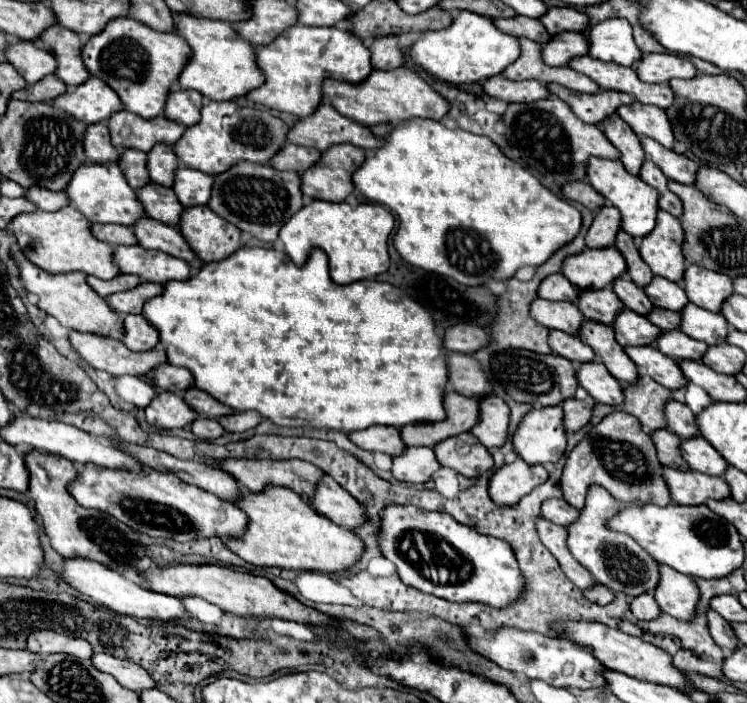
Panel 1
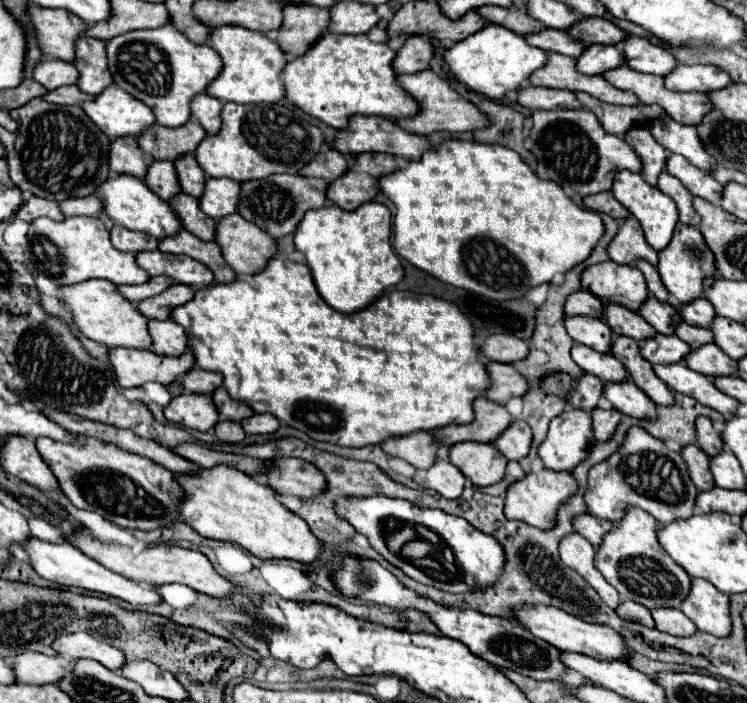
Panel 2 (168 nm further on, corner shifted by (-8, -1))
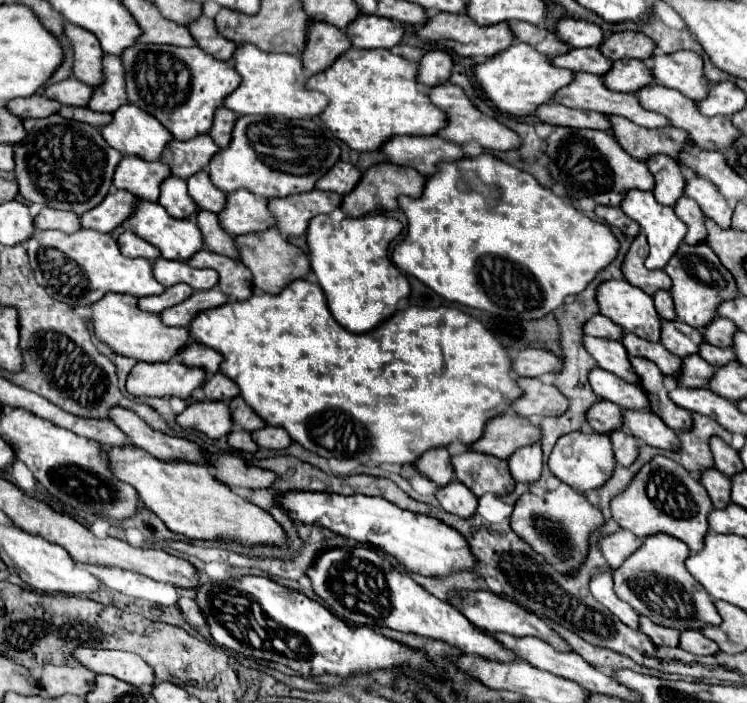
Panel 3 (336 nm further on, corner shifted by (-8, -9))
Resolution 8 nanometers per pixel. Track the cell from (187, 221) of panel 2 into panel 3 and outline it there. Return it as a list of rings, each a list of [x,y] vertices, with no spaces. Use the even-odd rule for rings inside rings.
[[[199,210],[197,212],[197,226],[205,238],[205,248],[229,258],[239,258],[239,250],[235,246],[235,238],[229,236],[229,232],[225,232],[221,228],[221,224],[217,224],[217,214],[207,212],[207,210]]]

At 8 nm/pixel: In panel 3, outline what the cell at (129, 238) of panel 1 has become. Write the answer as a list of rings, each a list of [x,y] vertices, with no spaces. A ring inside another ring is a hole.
[[[125,230],[125,232],[119,236],[117,244],[119,244],[121,254],[127,256],[127,258],[147,258],[147,260],[155,260],[155,258],[161,256],[161,254],[159,254],[159,248],[155,248],[155,246],[149,244],[149,242],[145,242],[143,238],[139,238],[139,236],[137,236],[135,232],[131,232],[131,230]]]

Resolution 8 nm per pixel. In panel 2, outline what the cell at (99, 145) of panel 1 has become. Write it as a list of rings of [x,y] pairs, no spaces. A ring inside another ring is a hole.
[[[121,136],[117,140],[111,140],[109,168],[115,174],[131,174],[137,178],[145,176],[147,160],[143,160],[143,152],[139,150],[137,140],[133,136]]]

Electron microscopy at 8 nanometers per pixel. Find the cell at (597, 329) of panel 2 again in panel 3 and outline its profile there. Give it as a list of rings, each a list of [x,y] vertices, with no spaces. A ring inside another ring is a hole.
[[[585,336],[583,344],[585,344],[587,352],[597,360],[599,368],[613,372],[615,376],[623,378],[629,384],[639,384],[639,376],[633,370],[631,362],[629,362],[629,354],[625,354],[625,346],[621,342]]]

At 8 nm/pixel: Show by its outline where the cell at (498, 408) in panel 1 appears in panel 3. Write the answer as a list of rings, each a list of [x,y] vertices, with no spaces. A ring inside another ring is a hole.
[[[531,444],[531,446],[521,448],[507,462],[509,462],[509,468],[511,468],[511,474],[513,474],[515,482],[533,484],[541,478],[543,452],[541,452],[539,444]]]

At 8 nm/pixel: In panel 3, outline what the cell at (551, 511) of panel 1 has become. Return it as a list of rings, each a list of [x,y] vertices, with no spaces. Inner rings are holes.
[[[619,530],[613,536],[605,536],[599,546],[601,546],[601,552],[607,558],[609,566],[619,568],[621,562],[627,560],[627,556],[631,556],[641,544],[643,544],[643,540],[633,536],[633,532]]]

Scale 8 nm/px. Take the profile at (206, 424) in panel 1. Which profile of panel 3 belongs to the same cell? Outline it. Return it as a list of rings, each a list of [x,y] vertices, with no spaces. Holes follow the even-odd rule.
[[[233,430],[229,434],[229,446],[239,452],[257,452],[257,444],[253,442],[251,434],[245,430]]]

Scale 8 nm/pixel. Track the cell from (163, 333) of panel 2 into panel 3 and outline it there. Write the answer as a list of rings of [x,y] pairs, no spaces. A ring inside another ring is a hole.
[[[189,344],[187,348],[181,350],[181,362],[187,364],[187,366],[195,366],[195,368],[201,368],[205,370],[207,374],[217,374],[219,372],[219,364],[223,362],[223,356],[209,348],[209,346],[203,346],[203,344]]]

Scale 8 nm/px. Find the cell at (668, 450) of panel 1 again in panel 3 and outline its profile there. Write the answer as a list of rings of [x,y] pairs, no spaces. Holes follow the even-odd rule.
[[[715,468],[705,470],[701,474],[701,484],[709,492],[715,508],[727,508],[729,506],[729,502],[731,502],[731,496],[729,496],[729,478],[725,474],[721,474]]]

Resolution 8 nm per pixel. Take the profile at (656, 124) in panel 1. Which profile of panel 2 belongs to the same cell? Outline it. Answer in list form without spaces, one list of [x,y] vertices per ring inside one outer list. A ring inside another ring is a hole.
[[[661,116],[649,122],[649,130],[657,142],[661,142],[669,152],[685,156],[697,168],[709,172],[713,160],[705,152],[703,144],[697,138],[697,130],[687,124],[677,124],[669,116]]]

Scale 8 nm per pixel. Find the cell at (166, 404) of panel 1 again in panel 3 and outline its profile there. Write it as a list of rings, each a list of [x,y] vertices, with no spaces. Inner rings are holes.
[[[193,402],[185,412],[177,416],[181,428],[191,428],[207,434],[209,438],[227,436],[233,428],[231,412],[225,402]]]

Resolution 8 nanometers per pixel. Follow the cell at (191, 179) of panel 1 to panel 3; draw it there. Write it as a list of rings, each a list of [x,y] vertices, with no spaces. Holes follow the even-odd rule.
[[[237,190],[227,194],[227,206],[219,214],[221,226],[233,234],[251,234],[273,228],[277,222],[273,220],[273,214],[267,208],[265,198],[255,196],[249,190]]]

